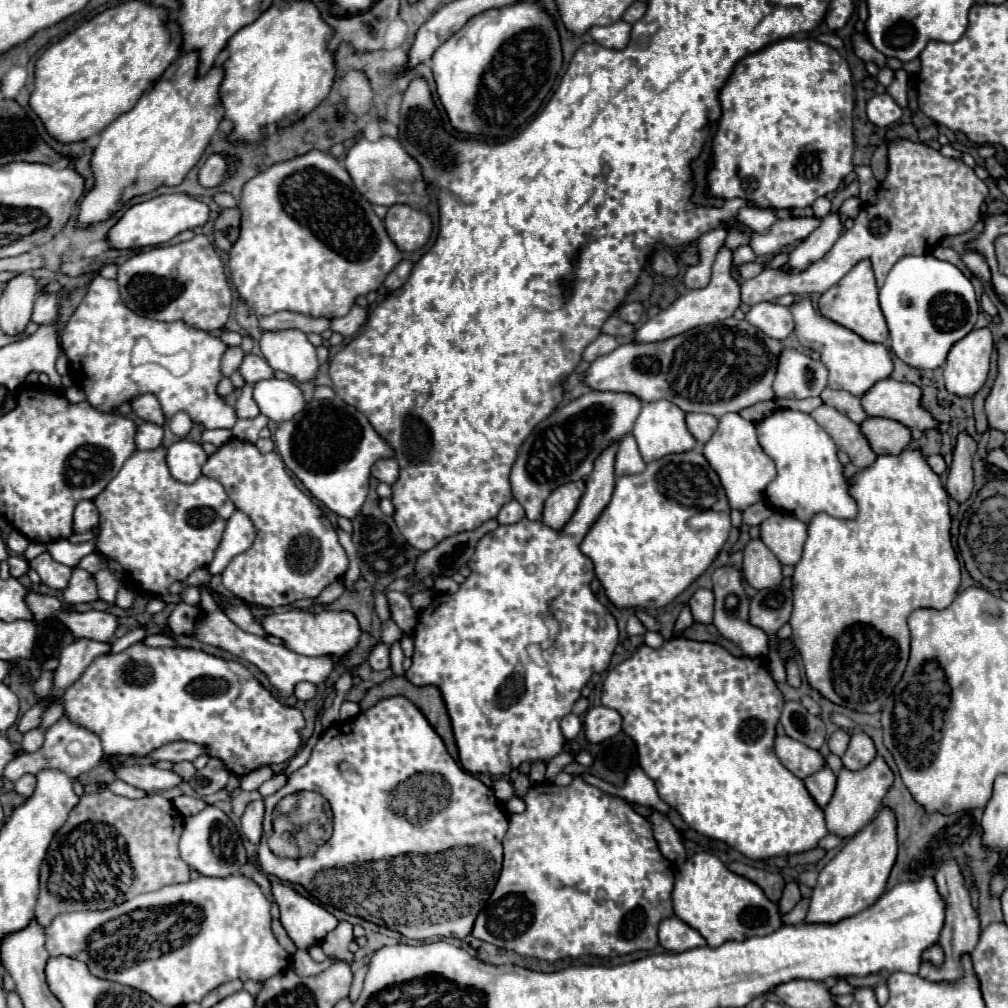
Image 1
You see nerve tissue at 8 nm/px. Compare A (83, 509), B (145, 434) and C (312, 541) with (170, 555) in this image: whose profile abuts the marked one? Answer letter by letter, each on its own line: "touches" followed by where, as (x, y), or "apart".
A: touches (97, 513)
B: touches (151, 448)
C: touches (223, 487)

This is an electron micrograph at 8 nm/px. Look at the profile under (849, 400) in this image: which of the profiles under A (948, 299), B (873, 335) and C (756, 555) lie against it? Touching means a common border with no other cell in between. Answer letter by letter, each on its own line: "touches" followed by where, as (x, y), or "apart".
A: apart
B: apart
C: apart

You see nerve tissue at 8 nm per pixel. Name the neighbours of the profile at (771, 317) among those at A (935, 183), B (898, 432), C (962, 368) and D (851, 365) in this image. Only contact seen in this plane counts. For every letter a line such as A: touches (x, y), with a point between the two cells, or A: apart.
A: touches (759, 302)
B: apart
C: apart
D: touches (793, 319)

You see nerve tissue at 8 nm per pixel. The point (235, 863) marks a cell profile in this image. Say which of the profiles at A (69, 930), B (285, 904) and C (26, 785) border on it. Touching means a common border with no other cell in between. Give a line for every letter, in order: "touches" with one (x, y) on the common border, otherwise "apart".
A: touches (220, 877)
B: apart
C: apart

